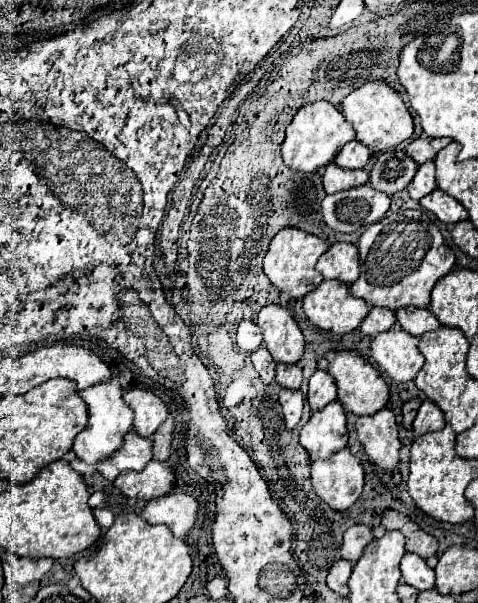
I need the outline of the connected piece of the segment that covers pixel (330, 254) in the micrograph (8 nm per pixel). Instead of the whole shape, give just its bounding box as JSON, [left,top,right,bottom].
[317,243,359,283]

